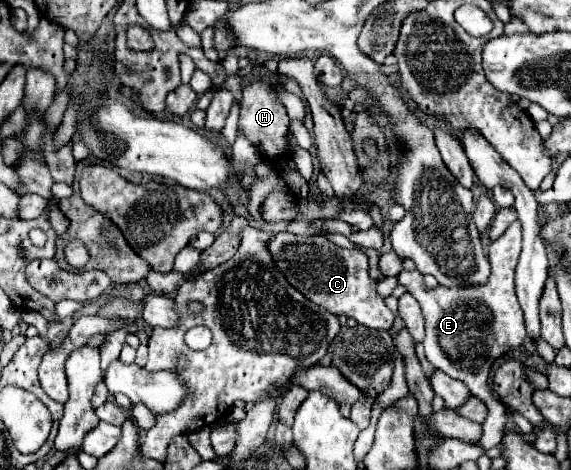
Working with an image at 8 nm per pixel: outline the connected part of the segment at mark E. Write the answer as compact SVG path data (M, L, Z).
M517 220L505 230L501 238L491 242L487 254L491 262L491 276L485 286L469 286L469 288L437 286L435 290L429 290L423 282L423 274L417 270L403 270L397 276L397 282L403 284L421 304L425 316L423 346L427 360L435 368L449 374L451 378L465 382L469 392L487 404L487 418L483 422L483 436L479 440L483 450L489 450L501 442L501 430L505 430L507 424L505 406L491 394L487 386L489 368L499 356L519 348L525 340L523 310L517 302L513 284L517 258L521 254L521 242L523 242L523 226Z

